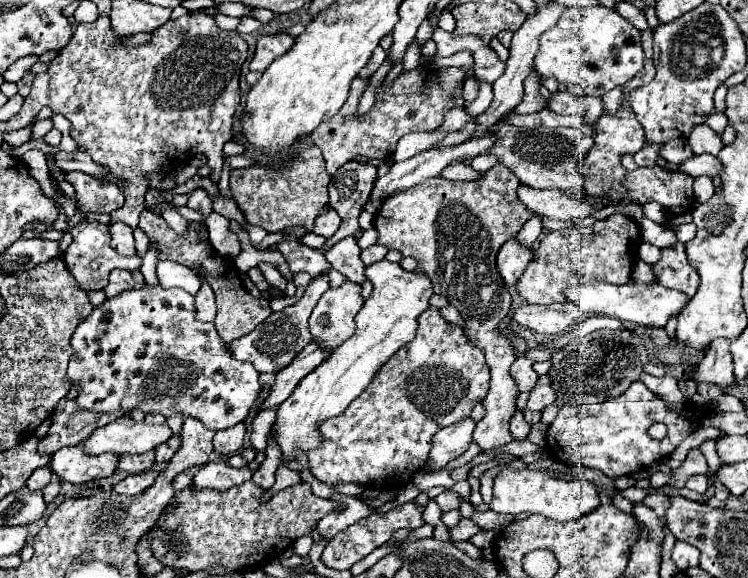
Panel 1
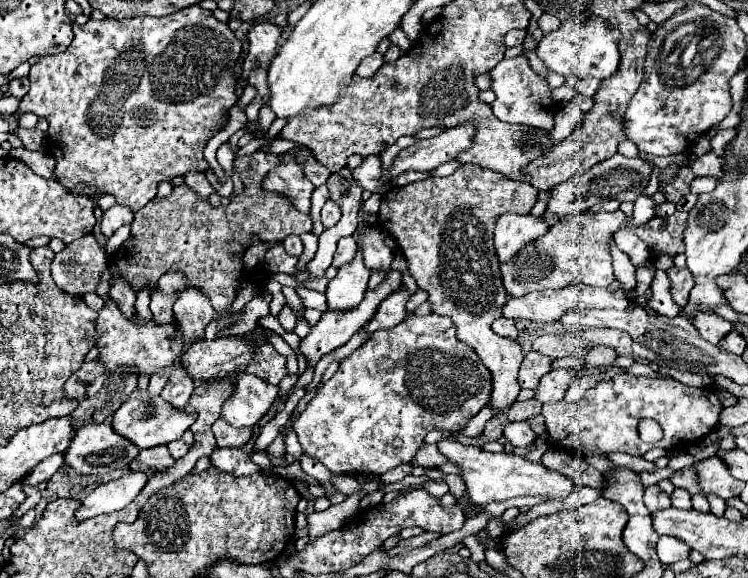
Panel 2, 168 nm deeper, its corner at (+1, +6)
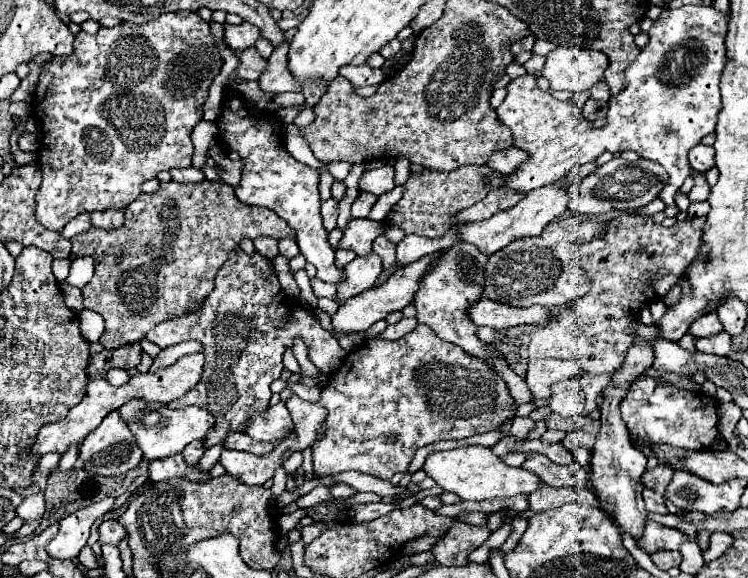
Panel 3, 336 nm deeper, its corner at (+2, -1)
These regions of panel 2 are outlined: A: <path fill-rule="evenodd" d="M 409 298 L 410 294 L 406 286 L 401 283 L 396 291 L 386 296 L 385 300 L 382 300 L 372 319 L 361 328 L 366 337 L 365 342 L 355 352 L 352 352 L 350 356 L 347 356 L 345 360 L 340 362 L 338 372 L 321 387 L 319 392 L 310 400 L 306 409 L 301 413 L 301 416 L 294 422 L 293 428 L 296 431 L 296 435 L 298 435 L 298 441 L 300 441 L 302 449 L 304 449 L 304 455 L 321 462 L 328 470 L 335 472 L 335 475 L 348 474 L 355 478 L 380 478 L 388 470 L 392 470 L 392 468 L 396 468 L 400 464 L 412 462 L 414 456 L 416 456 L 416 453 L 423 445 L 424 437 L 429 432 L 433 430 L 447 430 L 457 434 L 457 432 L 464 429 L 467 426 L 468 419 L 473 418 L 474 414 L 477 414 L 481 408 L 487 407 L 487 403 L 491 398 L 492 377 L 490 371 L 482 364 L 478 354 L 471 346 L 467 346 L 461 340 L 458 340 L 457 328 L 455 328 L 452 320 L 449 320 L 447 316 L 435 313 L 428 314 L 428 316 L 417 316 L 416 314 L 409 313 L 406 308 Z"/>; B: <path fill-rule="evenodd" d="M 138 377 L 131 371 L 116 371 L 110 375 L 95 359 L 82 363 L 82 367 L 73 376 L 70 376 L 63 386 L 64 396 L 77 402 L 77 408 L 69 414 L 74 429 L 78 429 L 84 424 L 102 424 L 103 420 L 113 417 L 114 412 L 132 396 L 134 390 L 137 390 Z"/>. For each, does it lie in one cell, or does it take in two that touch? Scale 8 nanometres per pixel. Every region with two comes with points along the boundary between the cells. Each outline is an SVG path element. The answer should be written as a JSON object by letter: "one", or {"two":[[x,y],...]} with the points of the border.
{"A":{"two":[[409,313],[395,326],[388,329],[379,329],[366,338]]},"B":"one"}

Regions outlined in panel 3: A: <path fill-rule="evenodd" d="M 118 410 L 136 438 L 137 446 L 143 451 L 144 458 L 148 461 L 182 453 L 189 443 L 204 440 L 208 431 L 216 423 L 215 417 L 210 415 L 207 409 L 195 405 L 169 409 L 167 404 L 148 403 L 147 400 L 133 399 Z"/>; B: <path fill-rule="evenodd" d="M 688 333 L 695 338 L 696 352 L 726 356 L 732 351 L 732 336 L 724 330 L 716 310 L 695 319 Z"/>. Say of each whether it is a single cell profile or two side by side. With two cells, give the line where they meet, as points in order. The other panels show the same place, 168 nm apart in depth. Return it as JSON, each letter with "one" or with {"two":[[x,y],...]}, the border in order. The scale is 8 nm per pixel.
{"A":"one","B":{"two":[[723,330],[709,335],[695,338]]}}

